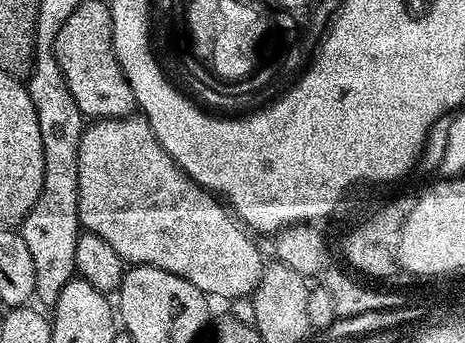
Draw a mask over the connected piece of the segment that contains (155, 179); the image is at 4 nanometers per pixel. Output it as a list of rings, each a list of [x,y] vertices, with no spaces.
[[[131,115],[107,121],[95,120],[83,128],[80,139],[80,187],[78,190],[80,191],[80,199],[78,200],[79,226],[87,233],[100,235],[100,239],[107,241],[116,250],[116,255],[120,255],[123,261],[130,265],[151,265],[152,267],[160,267],[164,271],[172,271],[172,275],[180,275],[180,279],[188,279],[188,283],[192,283],[192,287],[196,287],[210,299],[214,299],[214,297],[226,297],[225,299],[250,297],[254,288],[258,286],[258,280],[262,277],[264,260],[262,261],[262,253],[258,250],[257,243],[253,241],[255,238],[235,220],[231,210],[217,196],[211,195],[201,185],[186,176],[186,172],[175,163],[172,155],[168,155],[168,151],[164,151],[164,147],[156,139],[156,135],[145,117]]]

